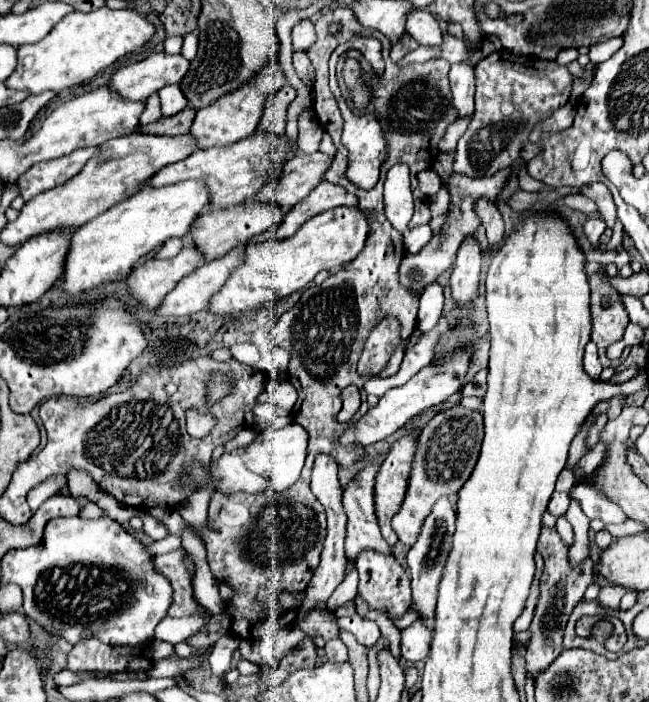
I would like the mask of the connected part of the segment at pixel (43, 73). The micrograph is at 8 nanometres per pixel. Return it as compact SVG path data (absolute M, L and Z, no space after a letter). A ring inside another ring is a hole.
M106 6L92 12L70 12L64 16L46 38L36 44L24 44L18 48L18 66L6 80L8 88L30 90L40 94L46 90L60 92L74 84L94 78L98 72L114 64L124 54L136 52L152 40L156 26L136 10L110 10Z

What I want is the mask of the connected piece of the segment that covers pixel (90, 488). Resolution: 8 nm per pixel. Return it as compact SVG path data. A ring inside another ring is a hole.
M70 472L68 476L68 488L70 488L70 496L86 496L88 500L96 502L104 492L98 488L98 484L90 478L90 474L86 472Z

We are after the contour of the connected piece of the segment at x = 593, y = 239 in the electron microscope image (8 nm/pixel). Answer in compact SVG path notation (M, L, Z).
M590 216L586 222L584 222L584 236L588 238L590 244L598 244L598 238L600 234L606 230L606 224L602 218L596 218L596 216Z

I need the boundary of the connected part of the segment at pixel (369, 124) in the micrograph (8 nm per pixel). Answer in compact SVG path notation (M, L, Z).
M332 56L330 60L330 90L332 94L336 96L336 100L344 121L342 132L342 144L346 146L348 150L348 172L346 176L358 184L360 188L374 188L374 184L378 182L378 168L380 164L384 162L386 158L386 146L384 146L384 136L382 136L382 128L380 128L380 122L374 114L360 114L355 115L350 112L350 108L346 103L346 100L341 96L340 90L338 90L338 82L336 82L336 74L334 74L334 62L336 62L336 56Z

